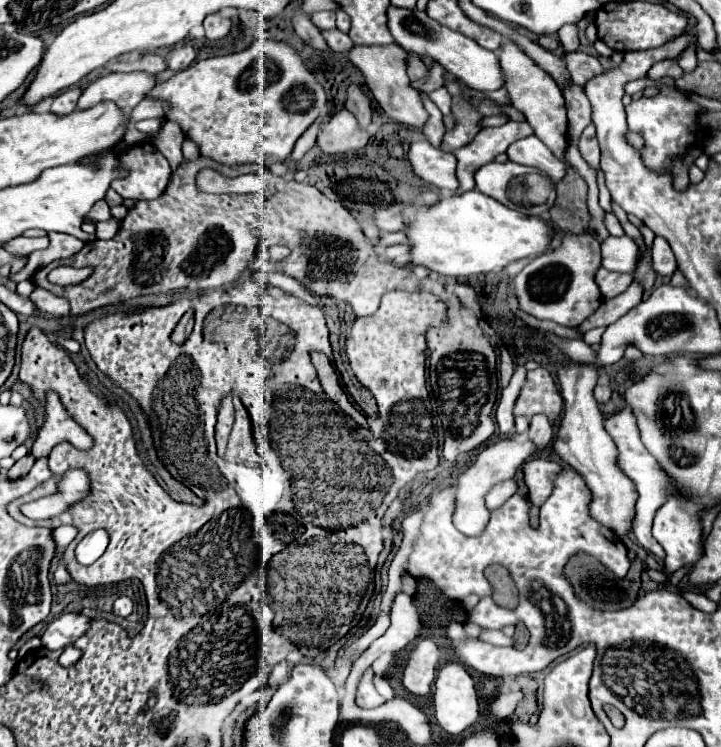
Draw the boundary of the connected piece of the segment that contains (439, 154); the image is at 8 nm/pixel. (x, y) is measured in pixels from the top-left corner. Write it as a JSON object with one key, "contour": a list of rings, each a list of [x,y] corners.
{"contour":[[[427,139],[415,141],[409,149],[409,161],[415,171],[425,183],[455,191],[459,187],[459,179],[455,177],[455,155],[445,153],[439,147],[431,145]]]}

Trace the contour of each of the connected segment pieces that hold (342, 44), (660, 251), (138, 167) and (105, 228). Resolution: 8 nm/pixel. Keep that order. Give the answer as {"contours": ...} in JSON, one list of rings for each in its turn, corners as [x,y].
{"contours":[[[[329,29],[329,31],[321,31],[321,33],[323,33],[323,39],[327,41],[331,51],[345,53],[345,51],[349,51],[353,47],[353,41],[349,39],[349,35],[341,33],[339,29]]],[[[655,237],[651,255],[653,255],[653,269],[657,271],[657,275],[673,275],[673,271],[677,269],[675,255],[663,237]]],[[[139,143],[119,153],[119,161],[127,165],[127,177],[111,183],[123,199],[157,199],[171,177],[171,167],[165,155],[151,143]]],[[[109,219],[109,221],[97,223],[97,233],[95,233],[95,237],[97,237],[97,239],[111,239],[111,237],[115,237],[117,231],[119,231],[119,221],[117,221],[117,219]]]]}

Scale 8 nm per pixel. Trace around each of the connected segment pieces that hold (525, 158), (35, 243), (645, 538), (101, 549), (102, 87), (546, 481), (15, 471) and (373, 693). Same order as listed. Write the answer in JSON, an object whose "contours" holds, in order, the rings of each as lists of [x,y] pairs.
{"contours":[[[[535,135],[515,141],[507,149],[507,157],[513,163],[529,165],[529,167],[535,167],[535,169],[543,169],[555,181],[565,177],[565,165]]],[[[19,237],[13,239],[13,243],[7,243],[5,249],[13,255],[29,255],[35,249],[45,249],[49,245],[49,237],[39,237],[39,239],[27,239],[27,237]]],[[[629,405],[619,409],[615,415],[607,417],[605,419],[605,429],[613,437],[613,441],[617,445],[617,451],[619,451],[617,453],[617,467],[635,483],[637,493],[639,493],[639,499],[635,503],[633,535],[635,535],[637,543],[645,547],[645,551],[651,551],[657,558],[664,559],[663,548],[651,537],[651,523],[653,523],[653,517],[655,517],[657,509],[667,501],[667,497],[671,497],[671,495],[677,497],[673,487],[671,487],[671,491],[667,489],[671,485],[671,477],[667,477],[667,473],[663,473],[661,465],[655,463],[655,457],[651,457],[651,453],[647,453],[647,447],[639,439],[639,427],[635,423],[635,413],[633,413],[633,409]]],[[[97,529],[79,541],[79,545],[75,549],[75,557],[81,565],[91,565],[93,561],[97,561],[101,557],[101,553],[105,553],[107,545],[109,545],[107,531]]],[[[109,73],[83,89],[75,109],[83,111],[103,101],[115,101],[121,109],[131,111],[155,85],[157,81],[149,73]]],[[[533,457],[523,463],[523,481],[527,485],[527,497],[533,505],[543,505],[543,501],[553,491],[553,479],[561,471],[561,467],[553,461],[545,461],[541,457]]],[[[25,455],[25,457],[21,457],[19,461],[15,461],[15,465],[7,471],[7,479],[19,479],[19,477],[23,477],[29,469],[31,469],[31,465],[33,465],[33,455]]],[[[371,667],[363,673],[363,677],[361,677],[359,685],[357,685],[355,703],[359,707],[363,707],[363,709],[373,709],[373,707],[379,707],[379,705],[385,703],[385,699],[377,693],[377,689],[373,685],[373,669]]]]}

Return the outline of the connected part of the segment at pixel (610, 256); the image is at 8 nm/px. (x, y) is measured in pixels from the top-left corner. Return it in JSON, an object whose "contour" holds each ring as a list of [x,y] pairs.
{"contour":[[[609,235],[601,243],[601,255],[603,255],[605,269],[633,273],[639,259],[639,245],[629,235],[623,235],[623,237]]]}

